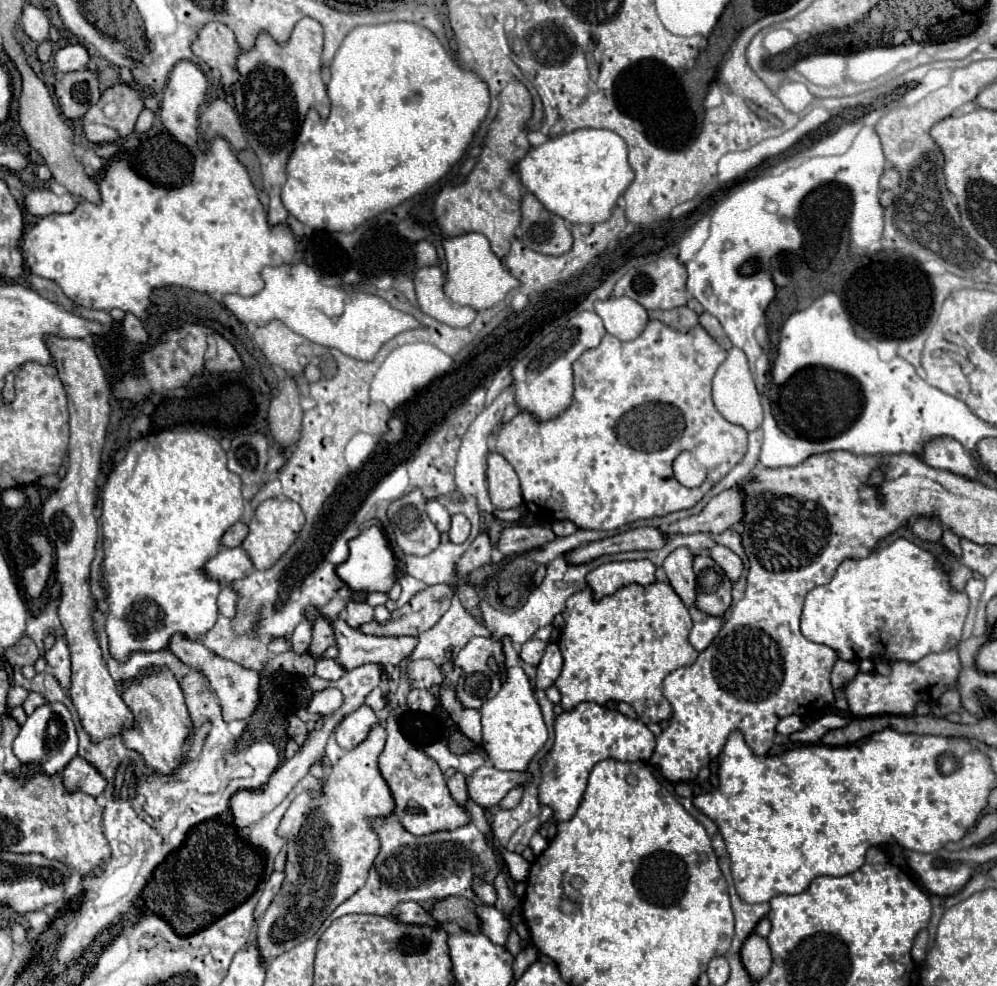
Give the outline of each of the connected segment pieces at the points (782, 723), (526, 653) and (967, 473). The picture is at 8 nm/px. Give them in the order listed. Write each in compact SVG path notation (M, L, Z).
M792 715L792 717L784 717L784 719L778 721L776 733L780 733L780 735L790 735L790 733L794 733L794 731L800 731L802 727L804 727L802 719L796 717L796 715Z
M532 637L532 639L528 639L528 641L522 645L520 659L522 659L524 663L528 663L528 665L534 665L534 667L536 667L536 665L540 663L540 659L542 659L544 647L546 647L546 643L544 643L544 641L540 641L540 639Z
M934 437L924 443L920 461L932 465L934 469L946 469L968 479L976 477L976 467L972 455L952 437Z

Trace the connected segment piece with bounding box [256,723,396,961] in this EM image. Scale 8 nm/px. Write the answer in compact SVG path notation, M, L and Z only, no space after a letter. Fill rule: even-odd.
M378 723L366 741L346 751L330 769L320 793L302 791L282 817L278 837L286 841L286 879L256 925L258 949L264 961L312 937L324 919L364 885L380 851L374 821L388 819L396 807L392 791L378 769L384 743L386 731Z

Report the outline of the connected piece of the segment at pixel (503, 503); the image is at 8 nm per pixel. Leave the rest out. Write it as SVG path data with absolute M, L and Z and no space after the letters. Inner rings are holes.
M500 453L488 455L486 475L488 475L490 499L496 509L514 509L522 503L520 481L518 481L512 465Z

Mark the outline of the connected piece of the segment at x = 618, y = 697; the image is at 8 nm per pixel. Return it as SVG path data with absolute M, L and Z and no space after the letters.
M656 581L646 587L636 583L626 585L602 601L594 601L592 593L584 589L566 601L564 619L566 625L558 637L564 667L554 683L562 693L562 709L574 709L582 701L596 701L600 705L606 701L626 701L636 709L640 721L646 725L664 723L672 717L672 707L662 695L662 681L674 669L692 665L698 657L698 651L688 641L692 629L690 613L668 581Z

